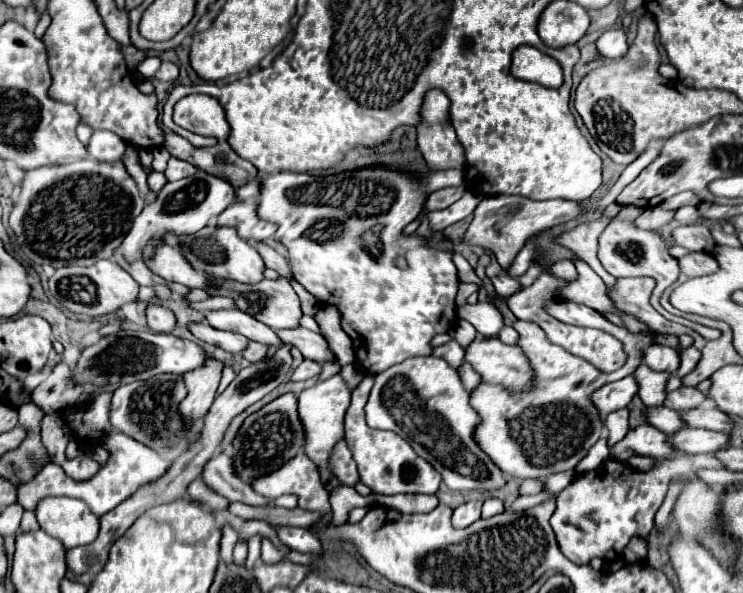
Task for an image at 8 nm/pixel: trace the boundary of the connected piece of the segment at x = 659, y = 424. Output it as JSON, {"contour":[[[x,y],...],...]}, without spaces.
{"contour":[[[666,406],[650,408],[650,410],[646,410],[646,416],[648,416],[648,422],[652,426],[656,426],[658,430],[662,430],[666,434],[676,434],[684,426],[684,420],[682,420],[680,412],[670,410]]]}

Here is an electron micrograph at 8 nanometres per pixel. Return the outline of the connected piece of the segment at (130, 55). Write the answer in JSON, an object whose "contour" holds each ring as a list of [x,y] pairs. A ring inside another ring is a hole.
{"contour":[[[124,46],[122,52],[126,54],[126,64],[130,66],[130,70],[134,68],[134,64],[136,64],[138,60],[144,60],[146,57],[146,53],[143,50],[134,48],[134,46]]]}

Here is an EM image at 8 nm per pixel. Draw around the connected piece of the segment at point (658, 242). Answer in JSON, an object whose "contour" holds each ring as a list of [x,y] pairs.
{"contour":[[[622,206],[618,218],[602,232],[602,236],[600,236],[600,250],[598,250],[598,258],[600,258],[602,266],[608,270],[606,264],[612,264],[608,272],[616,278],[631,276],[654,278],[654,280],[656,280],[656,288],[654,288],[652,292],[652,306],[654,306],[662,316],[666,316],[666,318],[670,318],[670,320],[674,320],[674,322],[678,322],[678,324],[690,326],[692,330],[696,330],[696,332],[702,334],[704,338],[710,338],[710,340],[718,338],[718,336],[720,336],[720,330],[702,326],[702,324],[698,324],[698,322],[690,322],[690,320],[686,320],[686,318],[682,318],[682,316],[668,314],[668,312],[662,308],[660,297],[668,286],[672,286],[672,284],[678,280],[678,276],[680,276],[680,266],[678,266],[678,260],[676,260],[674,256],[670,256],[670,246],[672,246],[672,244],[670,244],[662,234],[658,234],[656,230],[638,228],[638,226],[634,224],[634,220],[636,220],[640,214],[642,214],[642,208],[638,208],[638,206]]]}

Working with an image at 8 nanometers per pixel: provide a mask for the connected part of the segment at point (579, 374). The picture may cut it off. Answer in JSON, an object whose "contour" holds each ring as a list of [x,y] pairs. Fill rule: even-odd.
{"contour":[[[550,302],[546,306],[546,312],[558,320],[564,320],[566,324],[574,326],[588,326],[596,330],[606,330],[606,334],[612,334],[618,338],[626,352],[626,364],[616,372],[600,372],[594,368],[588,360],[578,358],[570,352],[566,352],[562,346],[552,344],[544,330],[536,326],[534,322],[522,322],[516,320],[514,328],[520,334],[518,346],[526,354],[530,368],[534,372],[534,388],[526,392],[508,392],[504,386],[480,382],[472,394],[472,408],[478,412],[480,422],[474,430],[474,440],[478,442],[480,450],[484,454],[490,454],[492,462],[514,478],[546,478],[556,472],[574,470],[576,464],[588,454],[588,450],[598,442],[602,436],[604,422],[600,418],[598,408],[592,404],[590,396],[594,390],[602,388],[608,382],[620,380],[624,376],[630,376],[640,360],[642,352],[648,344],[654,340],[646,334],[630,334],[624,328],[614,326],[610,320],[606,320],[600,312],[574,302]]]}

